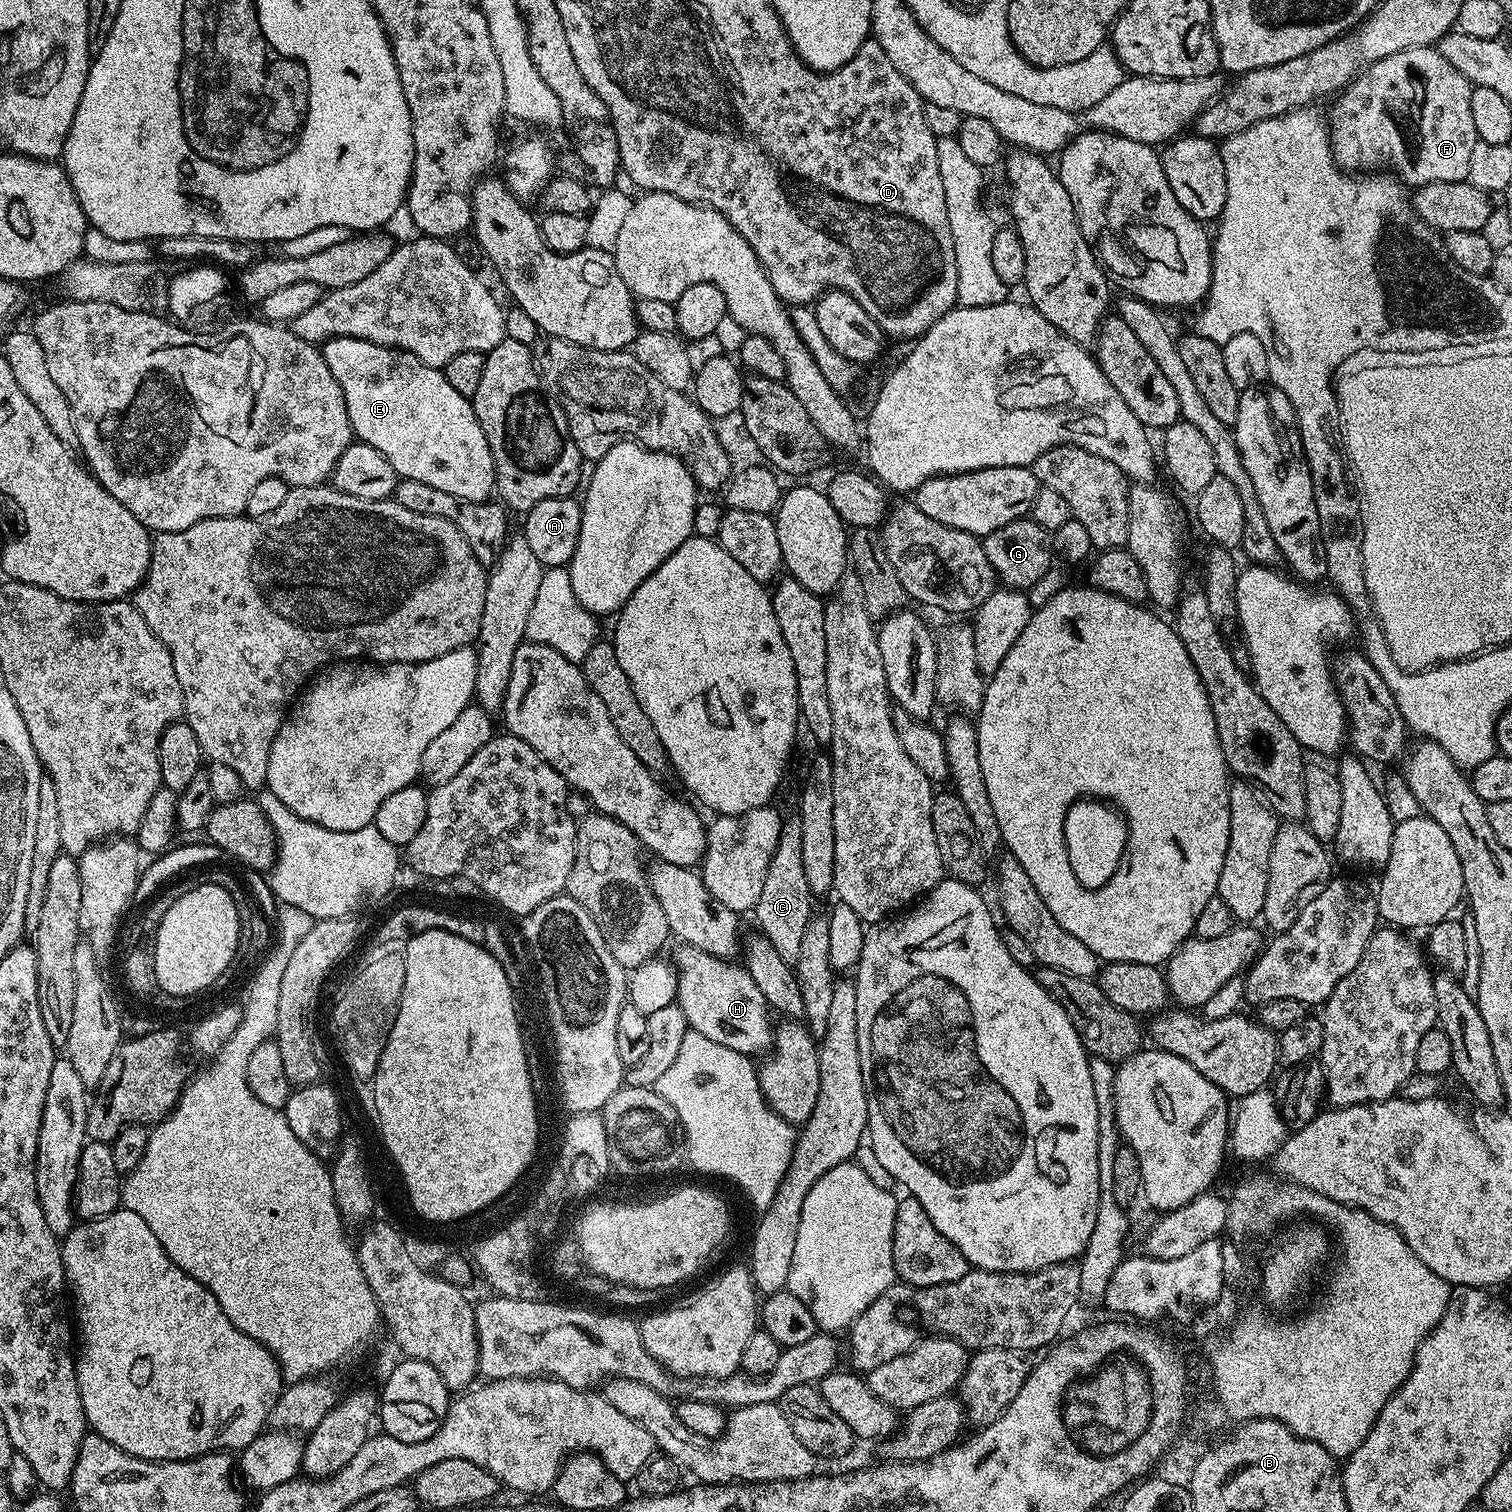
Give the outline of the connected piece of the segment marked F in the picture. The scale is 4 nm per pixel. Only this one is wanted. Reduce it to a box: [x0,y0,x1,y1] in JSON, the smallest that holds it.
[1326,46,1478,186]

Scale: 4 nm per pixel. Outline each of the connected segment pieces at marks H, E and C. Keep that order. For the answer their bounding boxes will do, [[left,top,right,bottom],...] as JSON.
[[674,946,774,1058],[322,338,496,500],[754,818,814,964]]

